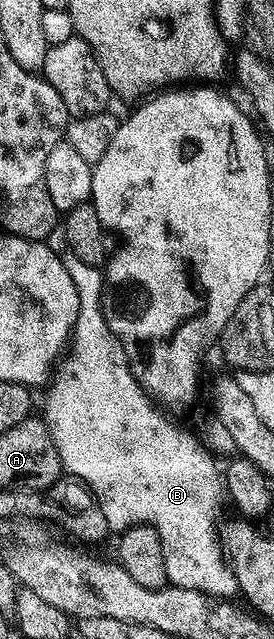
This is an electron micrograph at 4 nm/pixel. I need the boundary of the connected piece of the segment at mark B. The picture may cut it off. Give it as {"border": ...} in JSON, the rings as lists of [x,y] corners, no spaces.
{"border":[[[71,255],[64,257],[64,266],[66,271],[70,271],[70,279],[74,279],[74,287],[78,291],[78,319],[70,339],[68,362],[67,357],[63,362],[64,374],[61,377],[59,374],[51,382],[43,413],[58,447],[63,472],[87,486],[96,498],[96,506],[105,516],[109,530],[123,531],[132,525],[155,525],[162,539],[162,559],[166,559],[169,586],[190,588],[215,598],[228,595],[224,593],[236,589],[236,580],[220,551],[218,519],[215,518],[216,504],[220,497],[222,499],[221,466],[215,465],[213,454],[204,449],[197,434],[191,428],[175,425],[163,413],[163,408],[156,409],[157,402],[136,381],[128,366],[126,351],[108,326],[104,314],[106,286],[103,272]]]}

